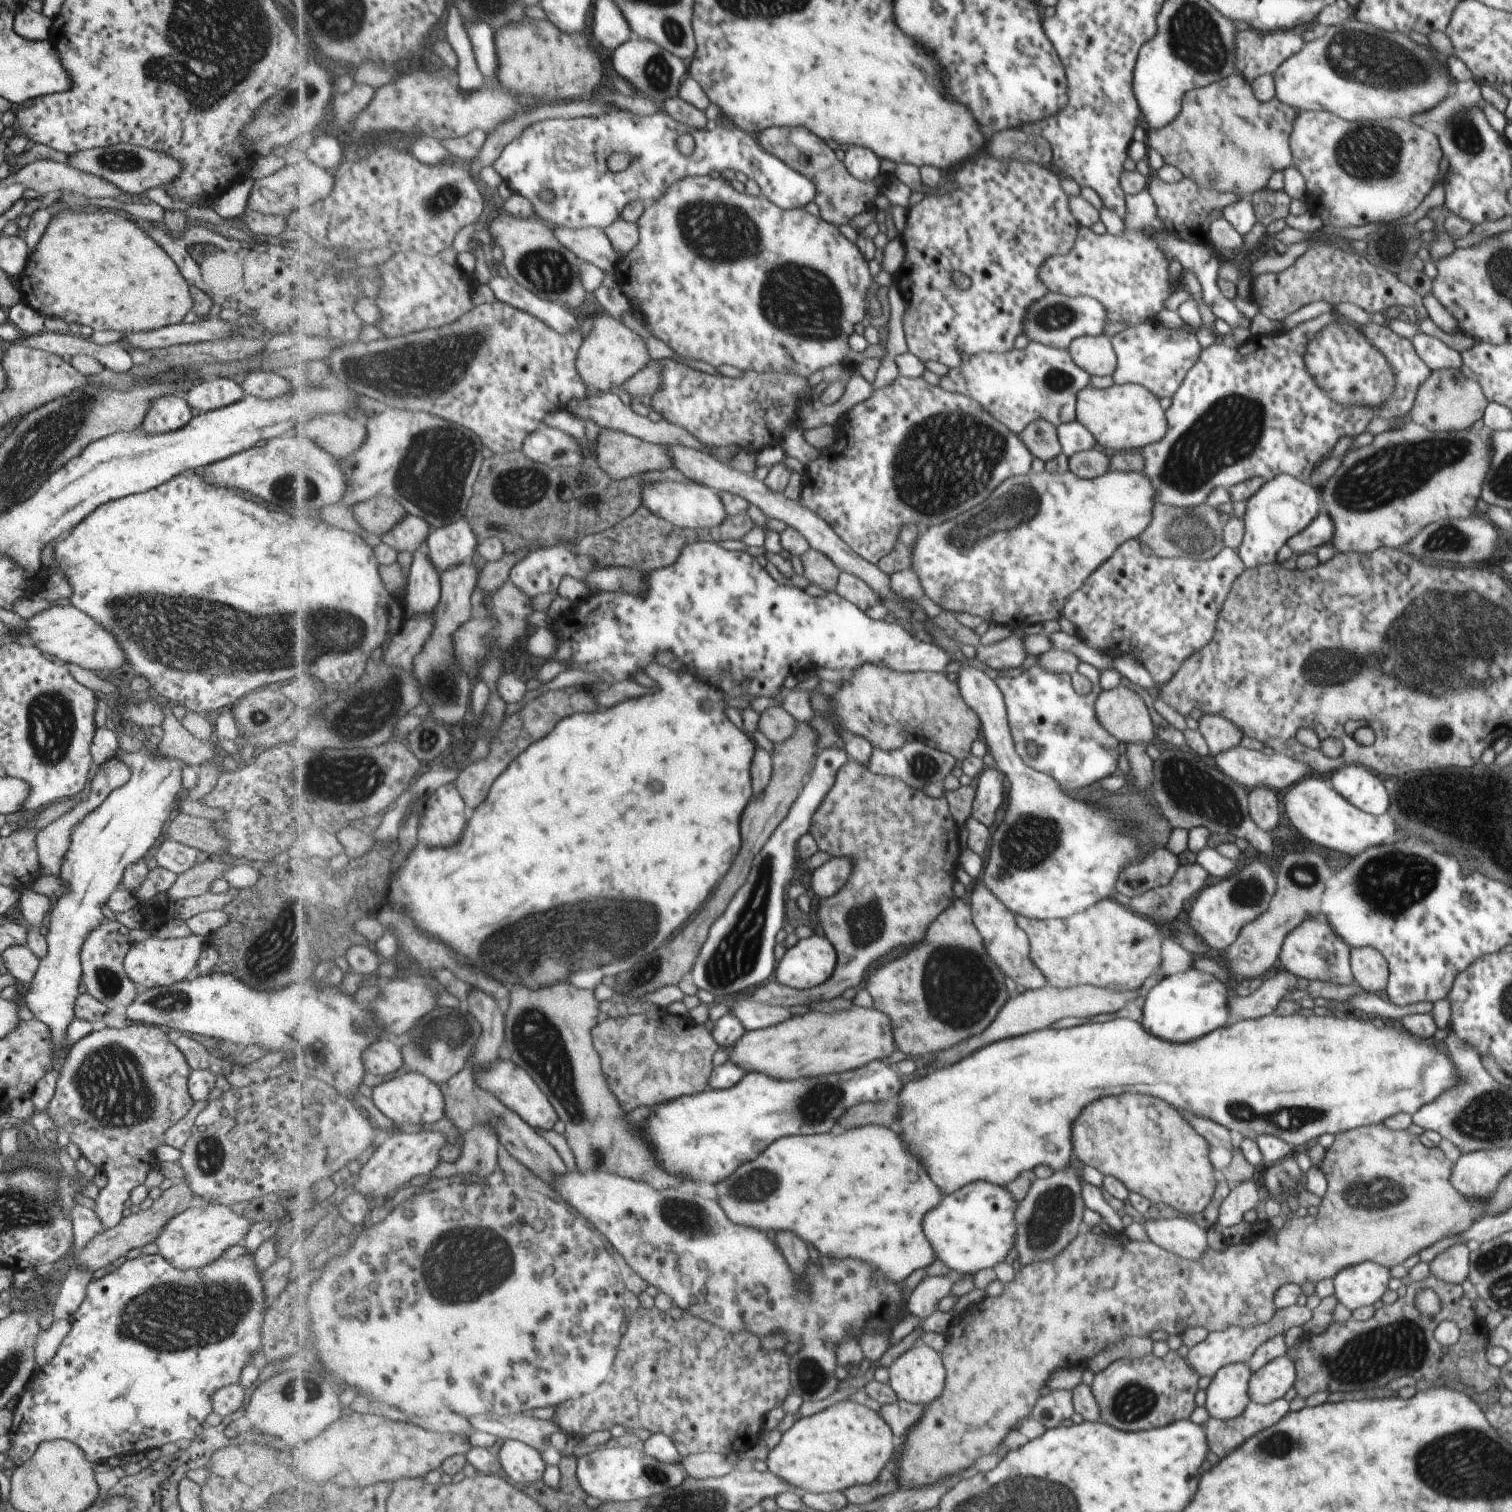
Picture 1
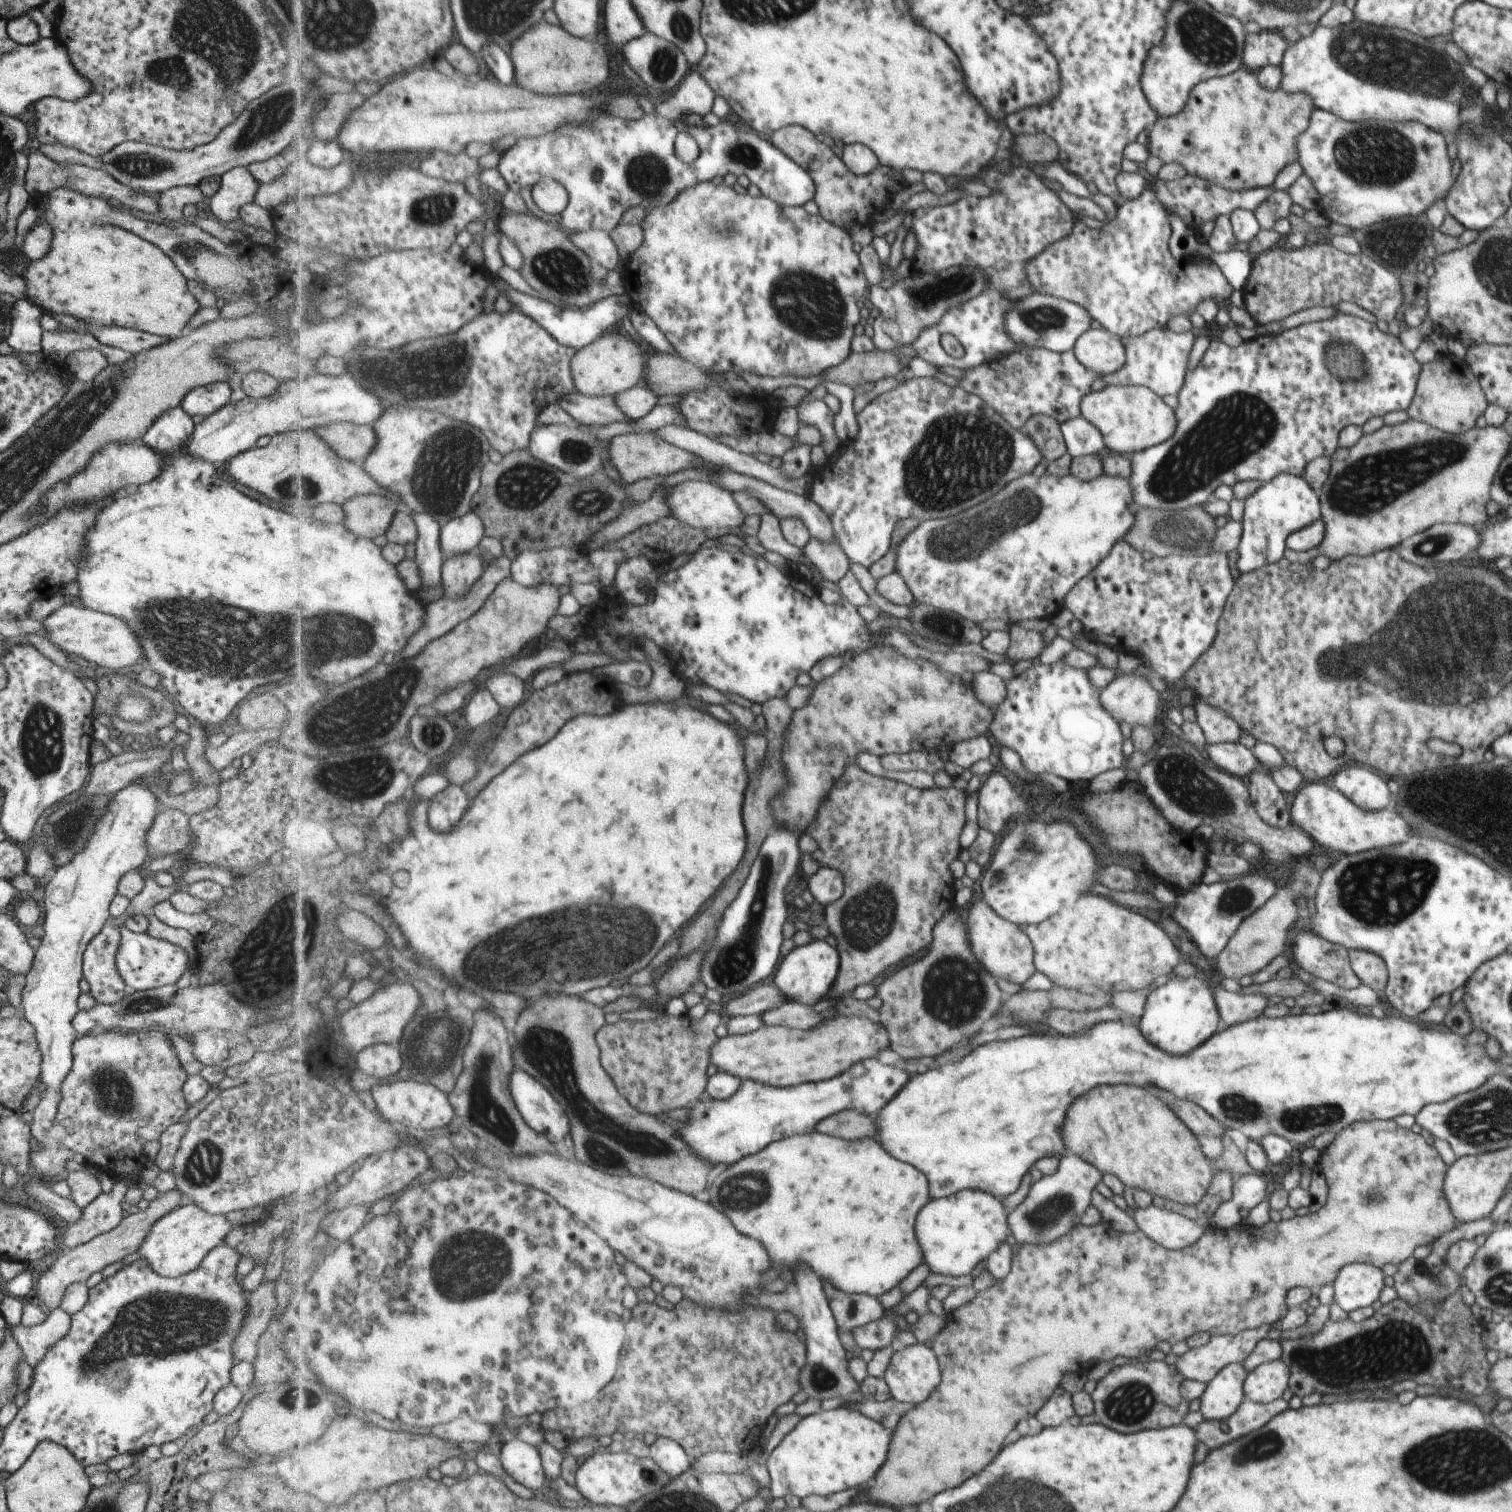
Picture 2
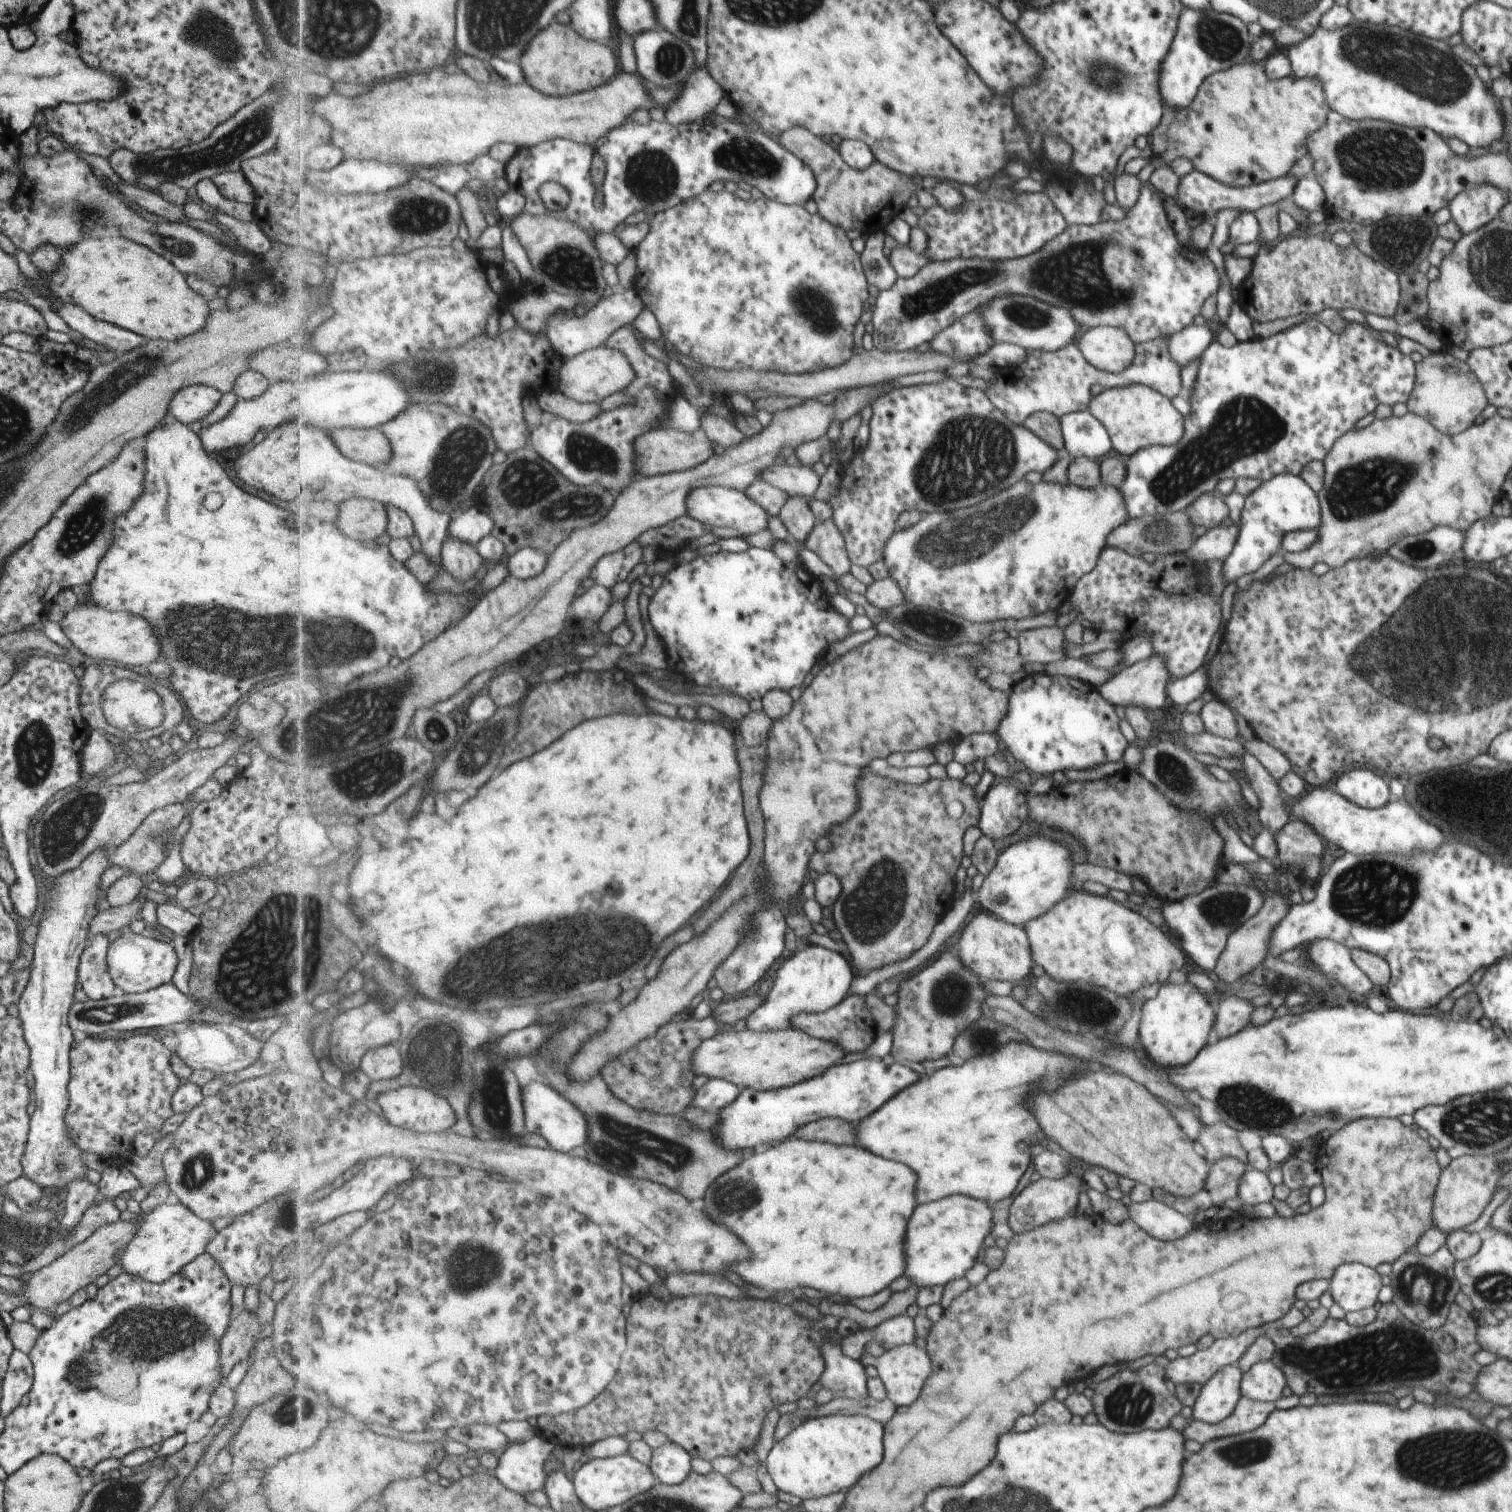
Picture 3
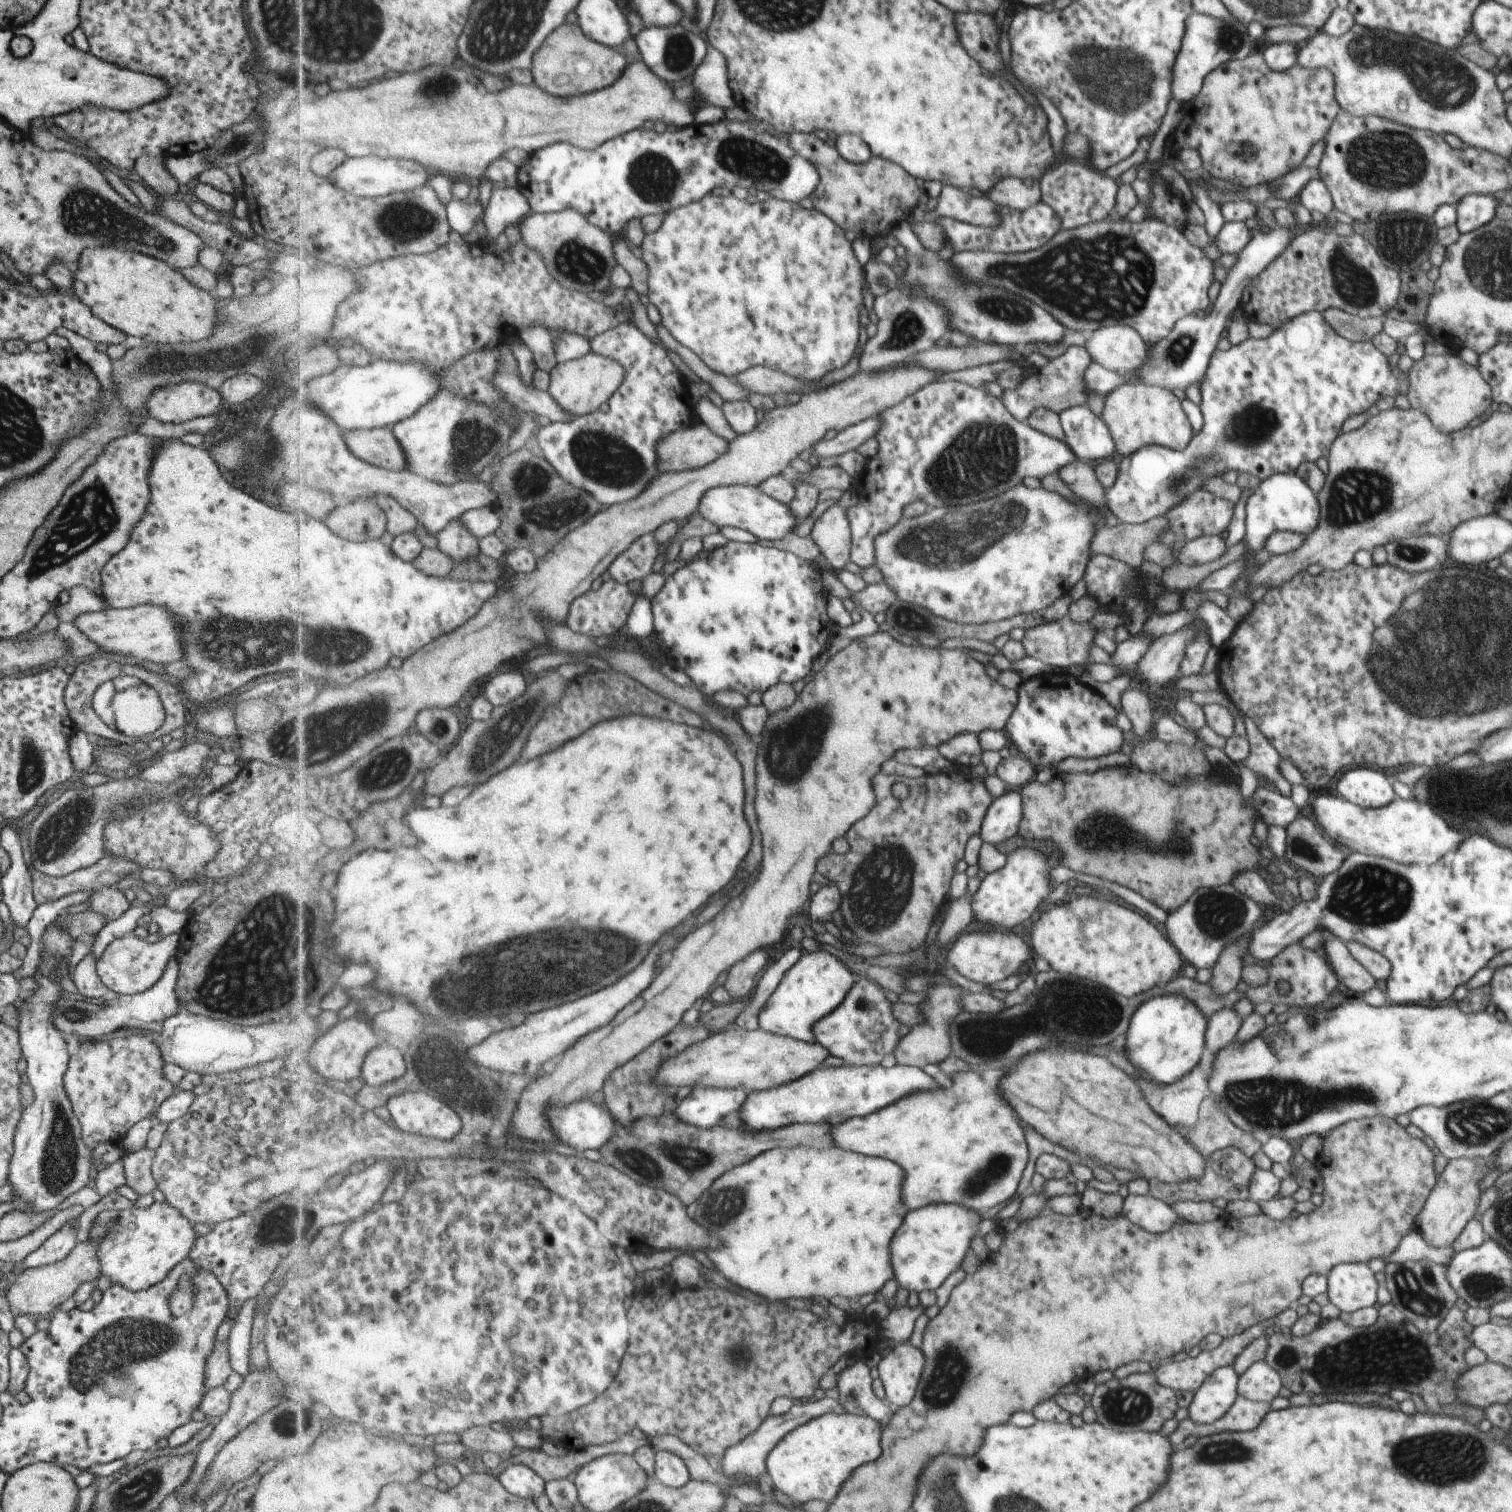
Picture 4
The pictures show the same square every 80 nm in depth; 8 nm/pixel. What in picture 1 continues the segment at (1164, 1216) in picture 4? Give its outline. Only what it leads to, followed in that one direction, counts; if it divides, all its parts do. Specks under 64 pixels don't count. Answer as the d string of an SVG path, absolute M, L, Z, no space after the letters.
M1145 1216L1145 1219L1143 1226L1148 1240L1179 1258L1194 1261L1203 1257L1208 1250L1206 1230L1183 1216L1167 1220L1149 1220Z

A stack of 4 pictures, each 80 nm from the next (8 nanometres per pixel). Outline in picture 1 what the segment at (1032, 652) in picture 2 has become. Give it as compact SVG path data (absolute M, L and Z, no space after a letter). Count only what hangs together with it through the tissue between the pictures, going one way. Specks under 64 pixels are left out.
M1022 629L1012 630L1010 635L999 642L977 645L975 660L991 670L1013 671L1021 666L1025 652L1021 648L1021 636L1026 635Z

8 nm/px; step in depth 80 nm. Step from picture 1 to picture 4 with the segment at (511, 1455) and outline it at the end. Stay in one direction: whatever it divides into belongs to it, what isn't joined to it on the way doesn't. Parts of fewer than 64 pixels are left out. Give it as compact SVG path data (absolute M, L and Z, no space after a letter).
M522 1463L505 1467L498 1479L507 1490L524 1499L534 1499L546 1492L545 1479L534 1468Z

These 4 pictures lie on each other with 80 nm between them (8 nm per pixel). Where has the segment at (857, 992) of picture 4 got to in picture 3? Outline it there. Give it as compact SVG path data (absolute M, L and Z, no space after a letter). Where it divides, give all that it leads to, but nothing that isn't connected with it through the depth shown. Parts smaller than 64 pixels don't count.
M852 996L841 1001L837 1006L818 1013L797 1013L790 1018L790 1024L807 1034L824 1041L841 1045L846 1053L863 1051L880 1034L877 1032L871 1011L866 1006L864 998L867 996Z

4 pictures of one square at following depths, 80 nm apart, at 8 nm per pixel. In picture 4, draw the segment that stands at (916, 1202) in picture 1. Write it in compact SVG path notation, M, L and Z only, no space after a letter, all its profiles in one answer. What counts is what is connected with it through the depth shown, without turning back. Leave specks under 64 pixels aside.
M797 1146L797 1148L777 1148L763 1152L761 1156L747 1161L735 1167L735 1170L726 1172L721 1178L718 1178L701 1197L699 1210L695 1214L697 1222L715 1233L720 1238L720 1246L712 1247L705 1251L705 1254L711 1260L705 1260L708 1265L713 1266L715 1271L725 1276L733 1284L745 1288L747 1292L755 1292L761 1296L767 1296L771 1300L789 1300L789 1298L829 1298L829 1301L835 1296L845 1296L847 1299L861 1301L867 1299L891 1280L895 1278L895 1269L893 1264L892 1242L898 1230L903 1226L906 1216L910 1210L903 1202L903 1184L905 1184L905 1170L892 1160L885 1158L875 1158L875 1156L865 1156L857 1152L849 1152L843 1148L829 1148L829 1150L813 1150L809 1146Z

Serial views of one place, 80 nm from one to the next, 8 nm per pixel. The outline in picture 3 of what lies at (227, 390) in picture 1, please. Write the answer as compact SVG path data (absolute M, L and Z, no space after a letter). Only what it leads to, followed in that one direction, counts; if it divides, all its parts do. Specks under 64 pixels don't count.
M191 385L178 390L167 408L167 417L192 426L195 420L207 416L219 402L222 393L213 387Z

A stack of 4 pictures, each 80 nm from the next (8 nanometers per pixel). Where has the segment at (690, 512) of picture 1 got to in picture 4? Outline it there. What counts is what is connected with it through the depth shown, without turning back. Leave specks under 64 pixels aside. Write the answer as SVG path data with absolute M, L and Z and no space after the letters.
M749 485L715 487L709 490L699 503L697 512L720 528L733 527L740 533L747 531L763 540L789 537L789 532L801 522L794 518L794 511L786 503L779 502L759 486Z

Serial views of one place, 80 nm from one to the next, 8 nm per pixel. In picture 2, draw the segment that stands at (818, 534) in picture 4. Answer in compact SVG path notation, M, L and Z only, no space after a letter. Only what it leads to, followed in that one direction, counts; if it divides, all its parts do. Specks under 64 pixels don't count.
M812 538L804 548L804 556L823 579L833 584L837 585L849 572L850 558L844 553L837 538L830 544Z

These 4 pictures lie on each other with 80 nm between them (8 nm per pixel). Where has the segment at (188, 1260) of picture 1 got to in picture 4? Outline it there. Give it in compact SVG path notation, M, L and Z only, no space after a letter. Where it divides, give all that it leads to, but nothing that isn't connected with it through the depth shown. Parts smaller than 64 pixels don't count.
M165 1201L154 1202L145 1208L101 1211L86 1241L95 1241L98 1246L96 1257L100 1275L107 1276L111 1284L138 1291L163 1280L178 1262L188 1258L198 1237L193 1227L194 1222L188 1221Z

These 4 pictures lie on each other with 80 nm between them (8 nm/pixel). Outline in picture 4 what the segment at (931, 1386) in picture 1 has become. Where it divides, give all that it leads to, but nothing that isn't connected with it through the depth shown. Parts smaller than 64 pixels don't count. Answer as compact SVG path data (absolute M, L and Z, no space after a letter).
M910 1341L896 1343L894 1349L881 1358L877 1368L886 1388L886 1399L898 1409L910 1405L917 1396L918 1386L926 1369L926 1354Z

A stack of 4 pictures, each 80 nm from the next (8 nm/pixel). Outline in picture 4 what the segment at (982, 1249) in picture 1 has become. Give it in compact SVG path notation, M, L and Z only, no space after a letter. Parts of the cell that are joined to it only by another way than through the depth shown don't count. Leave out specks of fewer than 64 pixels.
M955 1203L933 1204L909 1212L892 1242L895 1280L899 1286L916 1293L943 1286L943 1282L959 1270L975 1236L973 1226L979 1220L982 1220L979 1212Z

